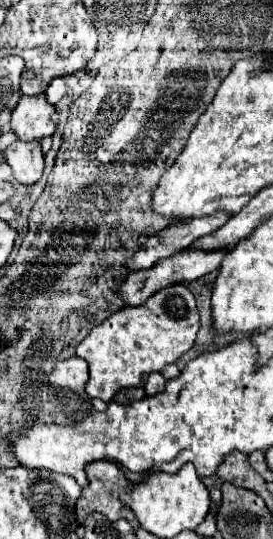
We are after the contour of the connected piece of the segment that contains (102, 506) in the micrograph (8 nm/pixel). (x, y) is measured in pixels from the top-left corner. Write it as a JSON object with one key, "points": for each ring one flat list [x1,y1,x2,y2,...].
{"points":[[94,461,88,465,86,473,90,485,82,491,82,499,78,503,78,521,84,521,90,513,104,513,110,521,120,517,134,521,132,511,120,503,120,489,126,489,122,485,128,485,128,481,118,465,110,461]]}

